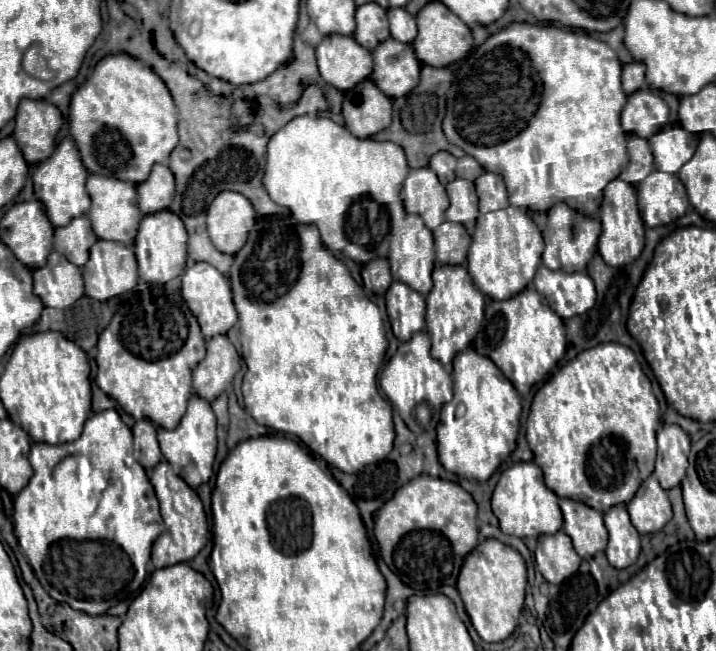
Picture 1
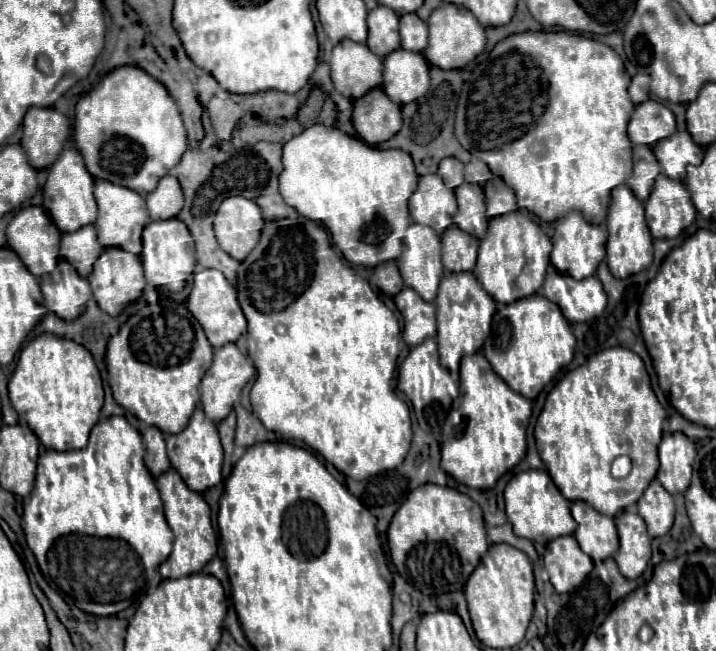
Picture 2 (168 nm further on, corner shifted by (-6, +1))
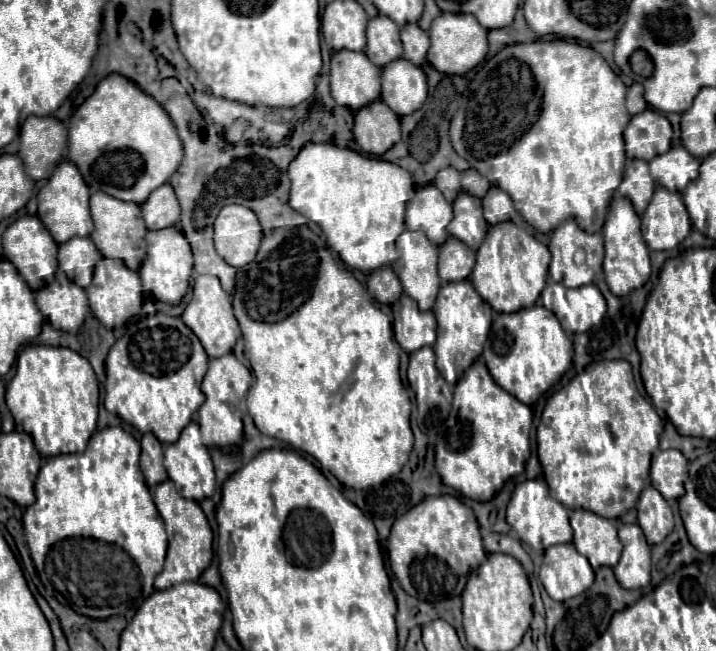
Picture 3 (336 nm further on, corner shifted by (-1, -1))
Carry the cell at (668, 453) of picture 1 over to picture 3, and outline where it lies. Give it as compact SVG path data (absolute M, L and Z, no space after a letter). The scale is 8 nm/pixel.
M667 449L667 451L657 451L653 455L653 463L651 463L651 485L669 501L669 499L679 499L685 491L683 483L687 481L687 465L689 461L683 457L681 451L677 449Z

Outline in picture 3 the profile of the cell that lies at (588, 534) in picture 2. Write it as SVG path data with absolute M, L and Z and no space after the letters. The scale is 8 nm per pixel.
M575 509L571 511L571 527L573 527L573 545L581 555L585 555L593 569L599 567L615 567L621 557L623 545L617 537L617 527L591 511Z

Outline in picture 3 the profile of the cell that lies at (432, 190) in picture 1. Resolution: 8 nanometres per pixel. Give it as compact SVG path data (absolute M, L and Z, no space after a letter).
M427 185L415 193L407 205L405 227L409 231L423 231L435 247L447 241L447 225L453 219L451 203L445 201L443 193L435 185Z

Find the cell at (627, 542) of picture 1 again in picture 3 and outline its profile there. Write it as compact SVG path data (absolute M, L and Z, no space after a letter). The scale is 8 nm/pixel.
M637 523L621 525L619 539L623 543L623 555L615 565L615 577L625 589L647 587L651 581L651 547Z

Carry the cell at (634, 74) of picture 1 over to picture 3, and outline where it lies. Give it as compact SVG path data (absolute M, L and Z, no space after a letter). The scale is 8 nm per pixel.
M635 83L627 91L627 111L631 115L637 115L639 111L645 111L645 109L647 109L647 101L643 99L643 85Z

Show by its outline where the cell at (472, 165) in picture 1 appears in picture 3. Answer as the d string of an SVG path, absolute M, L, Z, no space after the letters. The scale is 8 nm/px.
M467 169L461 173L461 187L465 193L469 195L475 195L475 197L485 197L485 193L489 191L491 183L479 175L475 169Z

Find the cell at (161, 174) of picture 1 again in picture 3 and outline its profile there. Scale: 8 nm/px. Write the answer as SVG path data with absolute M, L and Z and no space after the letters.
M163 185L155 189L147 203L141 205L143 221L147 229L157 231L163 227L173 227L179 223L179 201L175 197L175 191L171 185Z

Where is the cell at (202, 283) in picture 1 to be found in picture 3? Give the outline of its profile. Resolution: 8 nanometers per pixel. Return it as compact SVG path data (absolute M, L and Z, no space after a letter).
M197 275L195 285L193 285L193 299L189 301L187 309L181 315L183 323L195 331L199 341L203 343L209 359L215 359L219 355L227 355L233 351L233 345L239 337L239 323L233 317L233 307L231 307L231 295L227 295L213 275Z

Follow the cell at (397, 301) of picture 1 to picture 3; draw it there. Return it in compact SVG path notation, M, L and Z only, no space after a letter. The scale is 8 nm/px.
M401 295L401 299L393 305L393 315L395 339L407 353L435 343L435 315L431 311L419 311L411 297Z

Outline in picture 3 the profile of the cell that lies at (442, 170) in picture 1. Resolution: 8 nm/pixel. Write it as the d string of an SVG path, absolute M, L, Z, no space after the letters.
M447 167L447 169L443 169L443 171L437 173L433 185L439 187L439 191L445 195L445 199L449 203L453 203L457 199L459 191L461 191L459 181L461 181L461 173L457 169L453 169L453 167Z

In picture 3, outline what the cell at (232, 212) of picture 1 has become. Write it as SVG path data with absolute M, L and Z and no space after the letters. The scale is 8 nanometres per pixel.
M227 205L219 211L215 219L215 249L225 263L229 263L231 267L245 267L255 259L259 251L259 241L261 241L261 225L251 209L243 205Z

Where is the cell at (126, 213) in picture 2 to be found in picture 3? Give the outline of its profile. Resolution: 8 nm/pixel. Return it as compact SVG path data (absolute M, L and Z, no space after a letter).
M97 191L91 195L91 217L95 223L91 241L95 243L95 247L99 247L99 253L103 257L121 259L131 271L137 271L147 253L147 227L141 217L141 207L137 203L123 203L119 199L111 199L111 195L103 195L103 191Z

